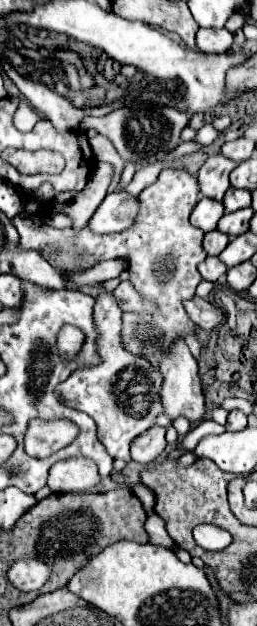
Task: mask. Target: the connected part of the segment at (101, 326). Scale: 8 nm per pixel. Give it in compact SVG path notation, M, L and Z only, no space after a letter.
M111 299L111 307L115 307L115 311L103 311L103 315L95 315L95 323L101 335L101 363L95 367L83 367L75 371L65 383L57 385L57 391L63 405L83 411L95 419L99 441L105 445L107 453L113 459L123 459L129 463L131 441L141 431L147 431L155 423L155 417L163 411L163 405L159 403L159 387L163 383L163 377L155 367L147 363L147 359L135 357L119 345L123 311L115 303L115 299Z

